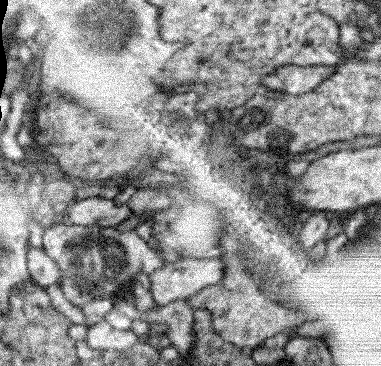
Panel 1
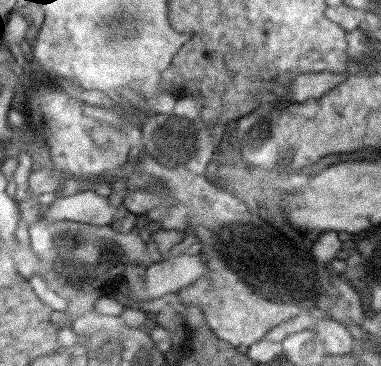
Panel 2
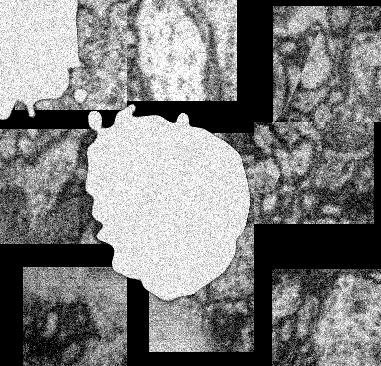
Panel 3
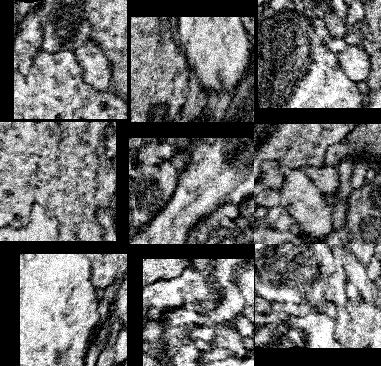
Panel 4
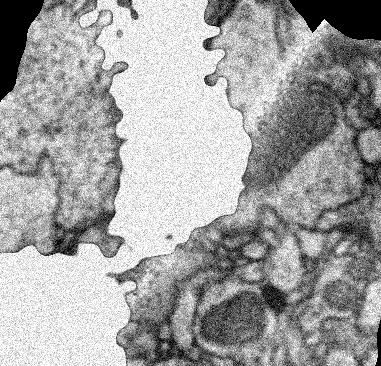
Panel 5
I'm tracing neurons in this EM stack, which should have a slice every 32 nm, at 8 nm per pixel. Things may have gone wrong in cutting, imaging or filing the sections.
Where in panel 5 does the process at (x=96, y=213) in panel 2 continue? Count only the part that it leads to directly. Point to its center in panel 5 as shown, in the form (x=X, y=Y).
(x=181, y=323)

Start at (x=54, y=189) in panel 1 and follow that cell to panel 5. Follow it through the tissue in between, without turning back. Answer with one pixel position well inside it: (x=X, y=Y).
(x=147, y=345)

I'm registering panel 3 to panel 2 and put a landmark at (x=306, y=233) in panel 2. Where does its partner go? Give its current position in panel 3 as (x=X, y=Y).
(x=134, y=14)

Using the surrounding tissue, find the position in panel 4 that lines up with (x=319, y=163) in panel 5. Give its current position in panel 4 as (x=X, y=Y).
(x=311, y=96)

